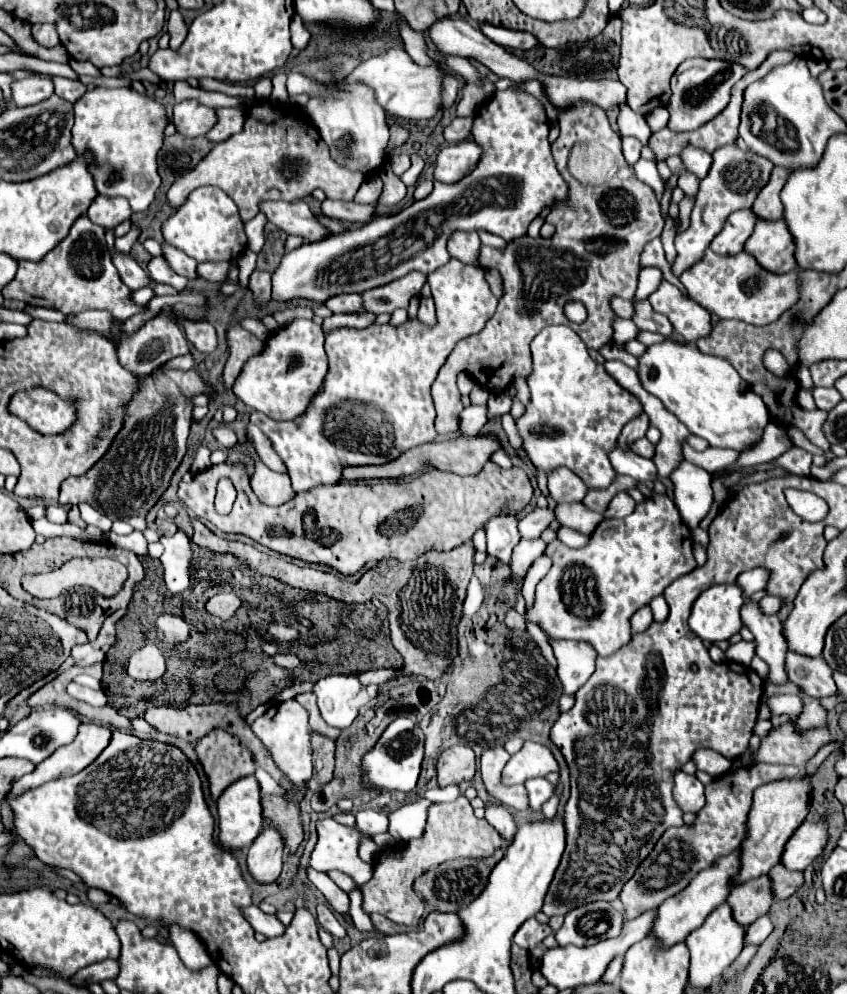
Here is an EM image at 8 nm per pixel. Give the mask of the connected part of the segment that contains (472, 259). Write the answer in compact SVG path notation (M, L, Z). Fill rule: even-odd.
M455 232L447 242L447 250L449 250L451 258L457 258L463 264L481 266L477 262L479 250L481 250L481 240L479 240L477 232Z

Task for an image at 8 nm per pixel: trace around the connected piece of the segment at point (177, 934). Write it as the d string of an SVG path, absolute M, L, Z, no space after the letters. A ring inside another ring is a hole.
M173 922L171 928L169 928L169 938L171 938L173 946L177 948L181 960L187 964L187 968L201 970L203 966L213 962L205 944L191 930Z

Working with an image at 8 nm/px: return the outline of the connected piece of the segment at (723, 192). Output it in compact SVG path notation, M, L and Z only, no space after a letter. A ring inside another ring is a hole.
M723 146L713 152L713 164L709 174L699 182L699 194L691 212L691 226L675 238L677 246L677 260L673 264L673 274L681 276L693 262L697 262L711 240L721 232L727 216L741 208L751 208L761 188L769 182L773 170L773 162L753 154L753 150L739 150L737 146Z

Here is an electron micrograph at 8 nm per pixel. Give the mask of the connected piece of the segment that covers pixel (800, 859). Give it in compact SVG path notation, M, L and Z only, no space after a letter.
M821 816L817 822L803 822L789 838L781 862L789 870L805 870L817 856L823 854L829 836L829 816Z

